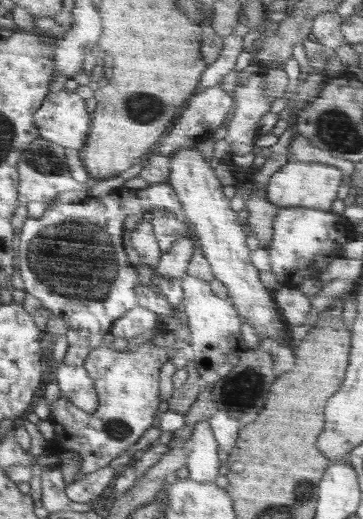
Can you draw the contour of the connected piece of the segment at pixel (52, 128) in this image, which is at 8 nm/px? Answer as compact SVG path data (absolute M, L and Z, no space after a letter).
M77 90L51 92L36 113L42 137L81 153L94 126L93 113L87 111L85 100Z

